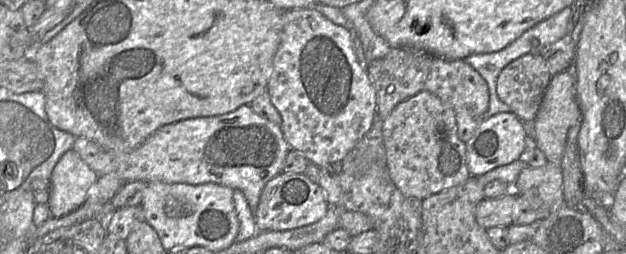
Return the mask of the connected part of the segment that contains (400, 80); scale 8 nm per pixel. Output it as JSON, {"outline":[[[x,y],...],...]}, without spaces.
{"outline":[[[391,48],[388,54],[367,63],[367,73],[376,92],[377,117],[385,120],[401,102],[427,91],[456,109],[468,108],[484,115],[489,108],[487,82],[465,60],[449,60],[422,50]]]}

